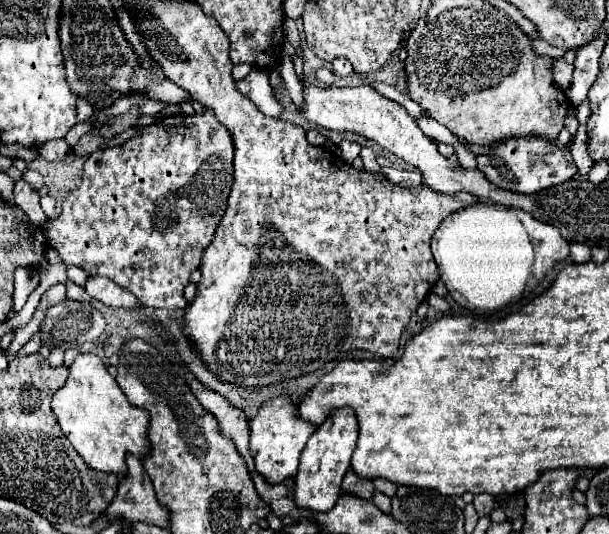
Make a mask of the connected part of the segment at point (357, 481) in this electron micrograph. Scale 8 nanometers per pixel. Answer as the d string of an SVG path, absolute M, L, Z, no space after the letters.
M350 468L350 470L346 472L344 480L342 480L342 490L344 490L344 492L352 492L352 494L356 494L356 496L360 496L360 498L370 500L370 498L372 498L372 492L374 492L374 484L372 484L370 480L354 474L354 470Z

